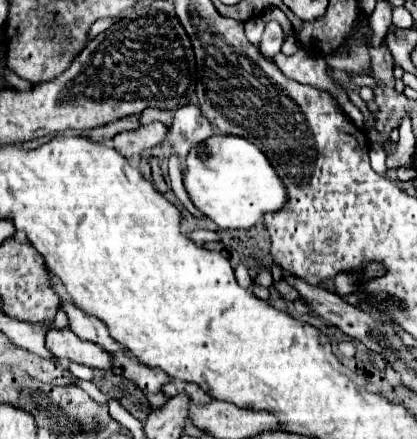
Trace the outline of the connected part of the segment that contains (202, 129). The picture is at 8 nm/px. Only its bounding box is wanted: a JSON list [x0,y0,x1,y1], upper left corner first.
[168,105,214,161]

